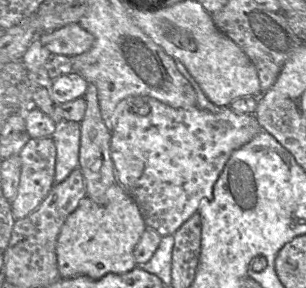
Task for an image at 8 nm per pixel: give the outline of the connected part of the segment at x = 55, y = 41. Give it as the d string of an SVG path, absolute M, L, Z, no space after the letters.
M78 23L39 33L35 39L38 39L51 54L70 57L87 52L94 43L93 35Z

